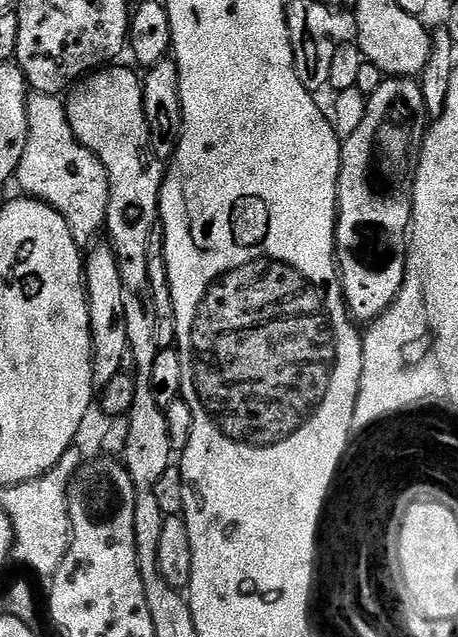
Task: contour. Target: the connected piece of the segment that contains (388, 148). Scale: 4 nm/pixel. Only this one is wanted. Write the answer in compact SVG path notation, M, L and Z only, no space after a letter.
M384 78L381 85L367 97L365 116L358 124L358 130L342 140L340 150L340 177L336 191L336 267L340 273L340 289L344 291L344 302L353 321L371 322L377 320L392 304L404 281L404 257L406 255L406 233L412 227L412 178L414 175L414 153L418 148L418 133L425 127L426 113L419 83L412 78Z

